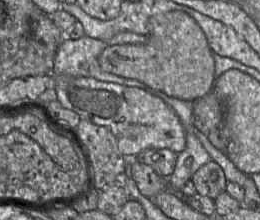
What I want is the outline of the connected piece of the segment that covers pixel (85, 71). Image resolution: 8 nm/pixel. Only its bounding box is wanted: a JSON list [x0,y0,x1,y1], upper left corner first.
[51,36,149,93]

